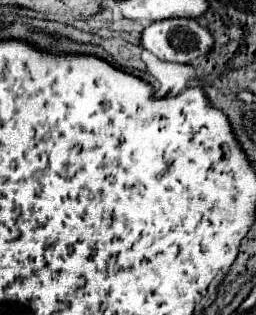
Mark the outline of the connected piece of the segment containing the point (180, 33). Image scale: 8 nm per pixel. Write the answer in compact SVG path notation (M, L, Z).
M162 19L144 27L140 35L140 43L144 49L154 53L162 61L190 63L200 53L206 53L212 49L212 35L208 35L208 29L200 25L196 19Z

